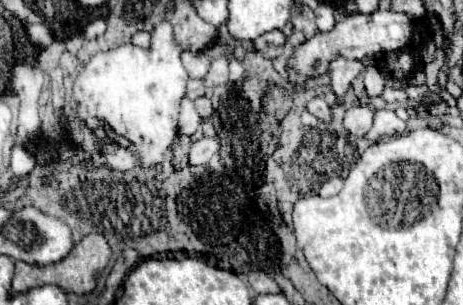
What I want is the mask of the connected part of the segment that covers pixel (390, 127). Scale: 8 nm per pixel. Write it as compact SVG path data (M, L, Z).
M379 109L375 111L375 121L373 127L369 129L369 133L365 135L369 141L377 141L377 139L387 139L393 135L401 135L407 129L407 123L401 121L395 111L389 109Z

